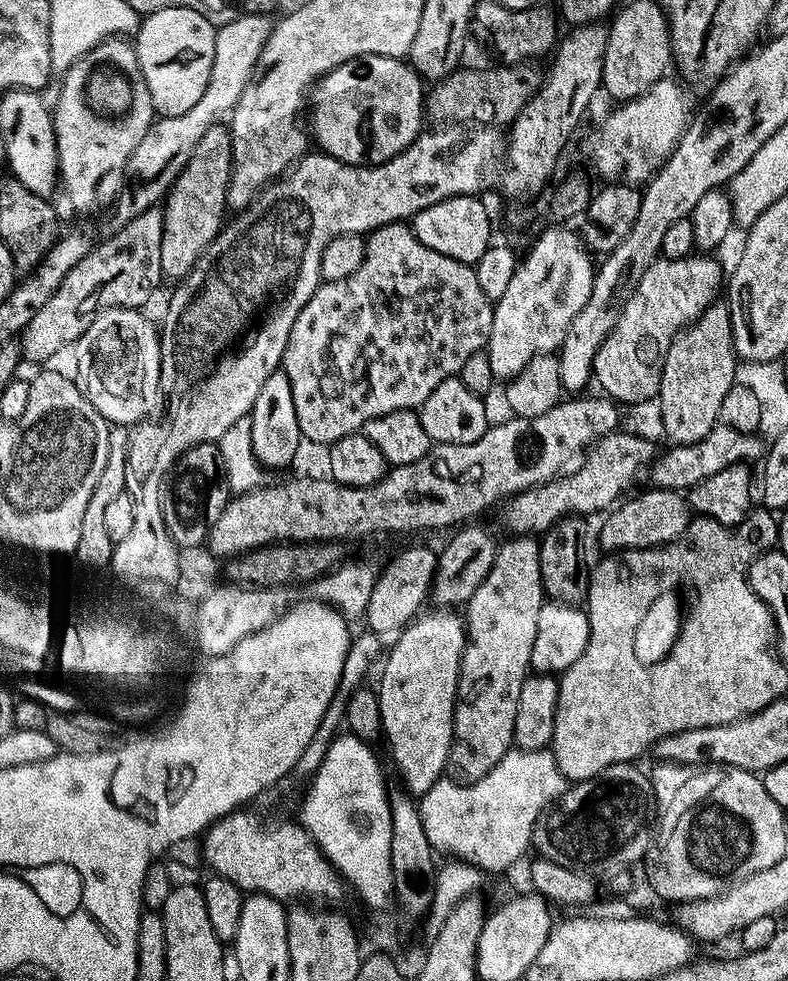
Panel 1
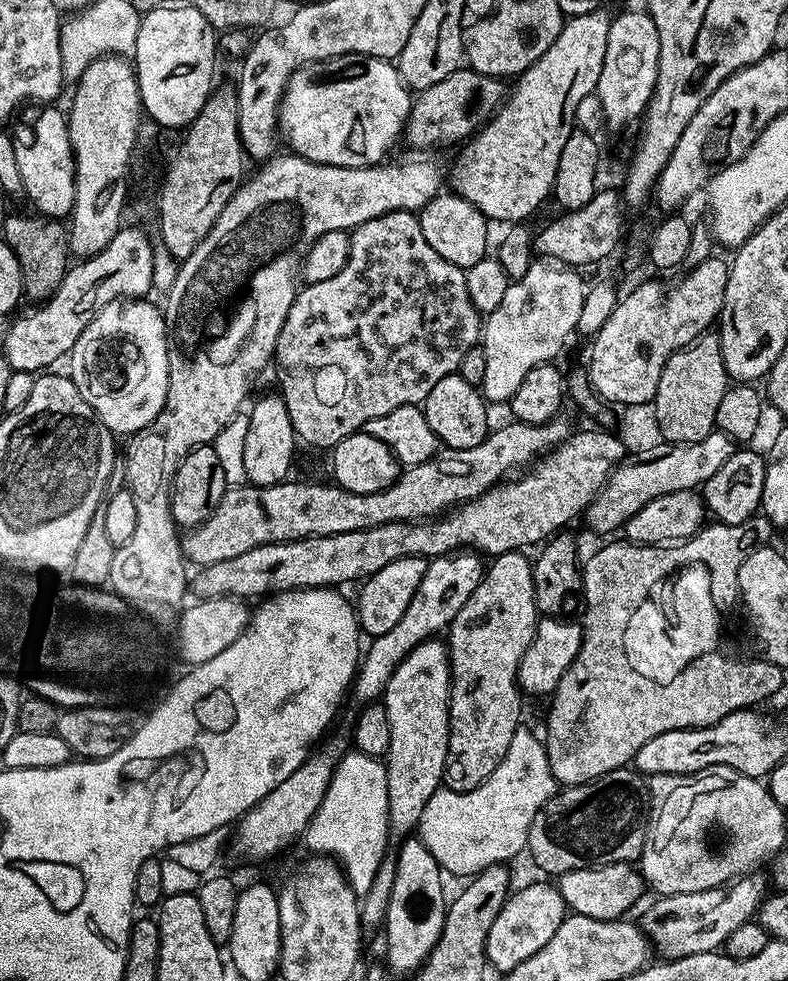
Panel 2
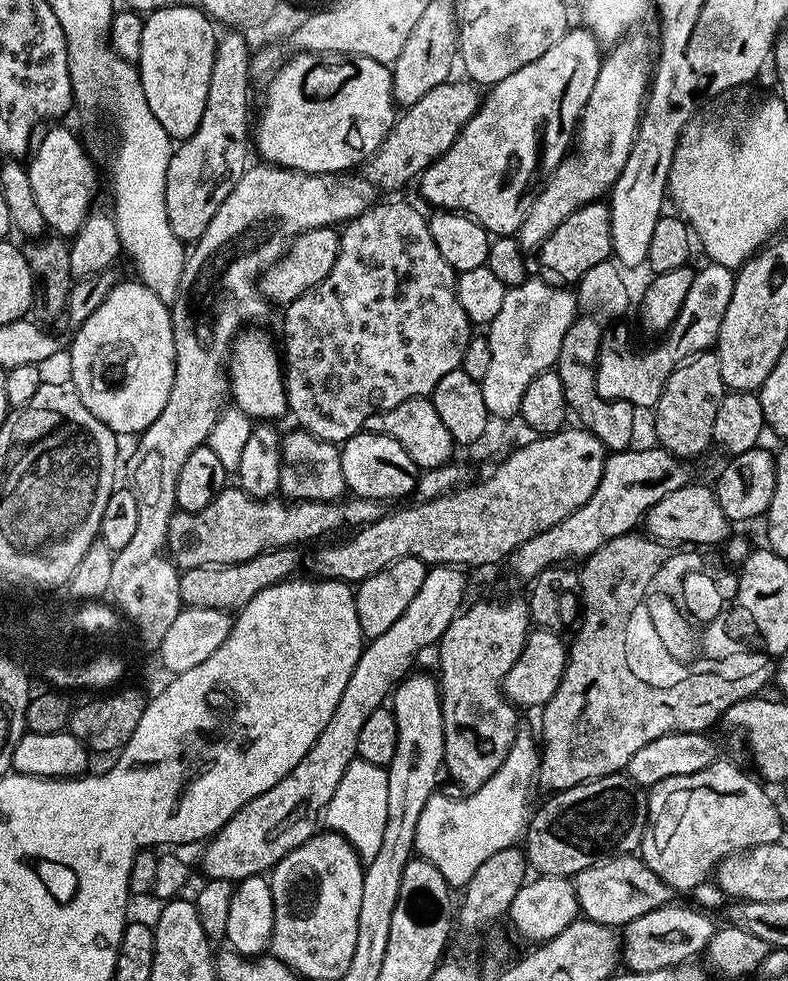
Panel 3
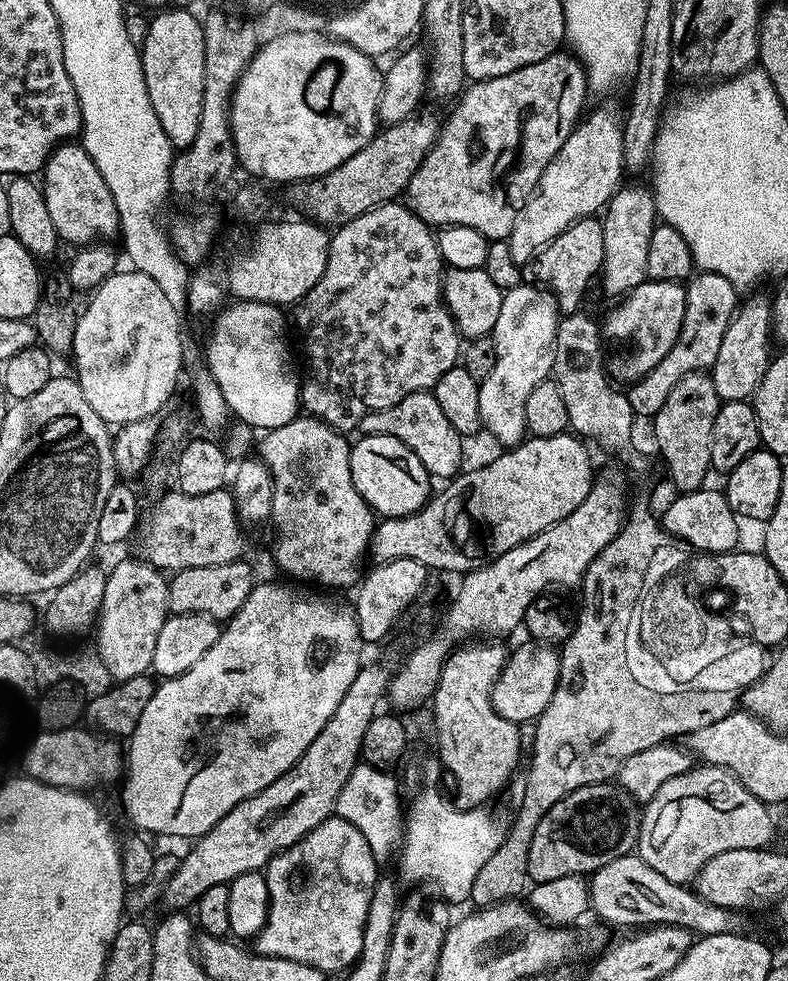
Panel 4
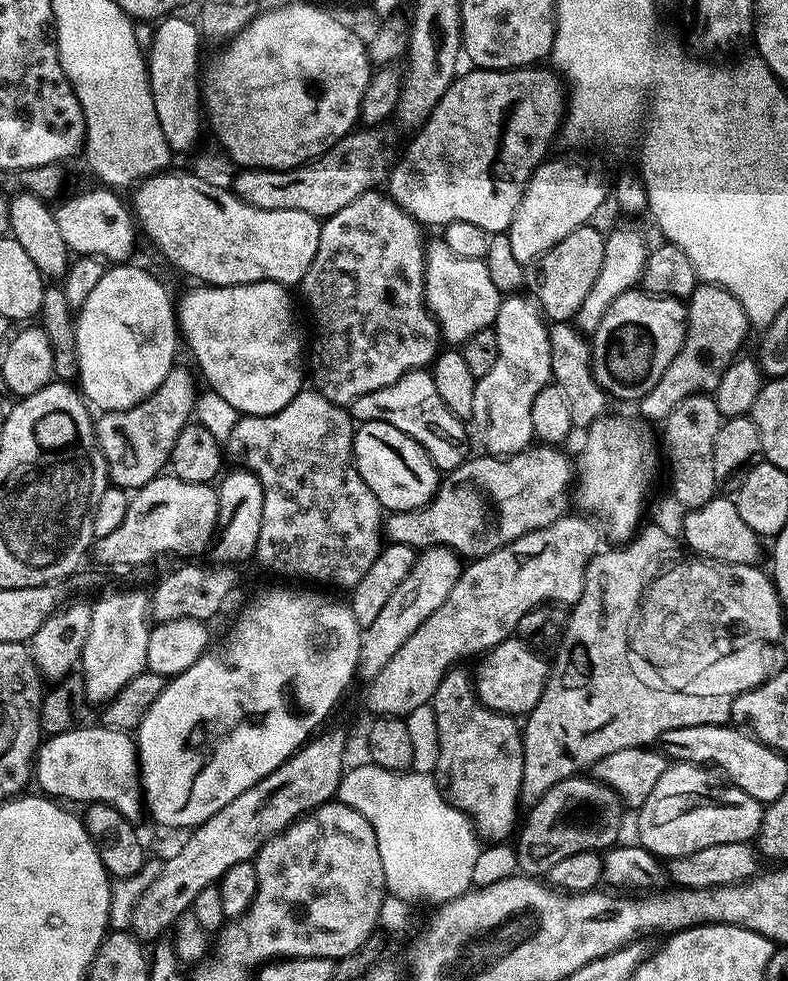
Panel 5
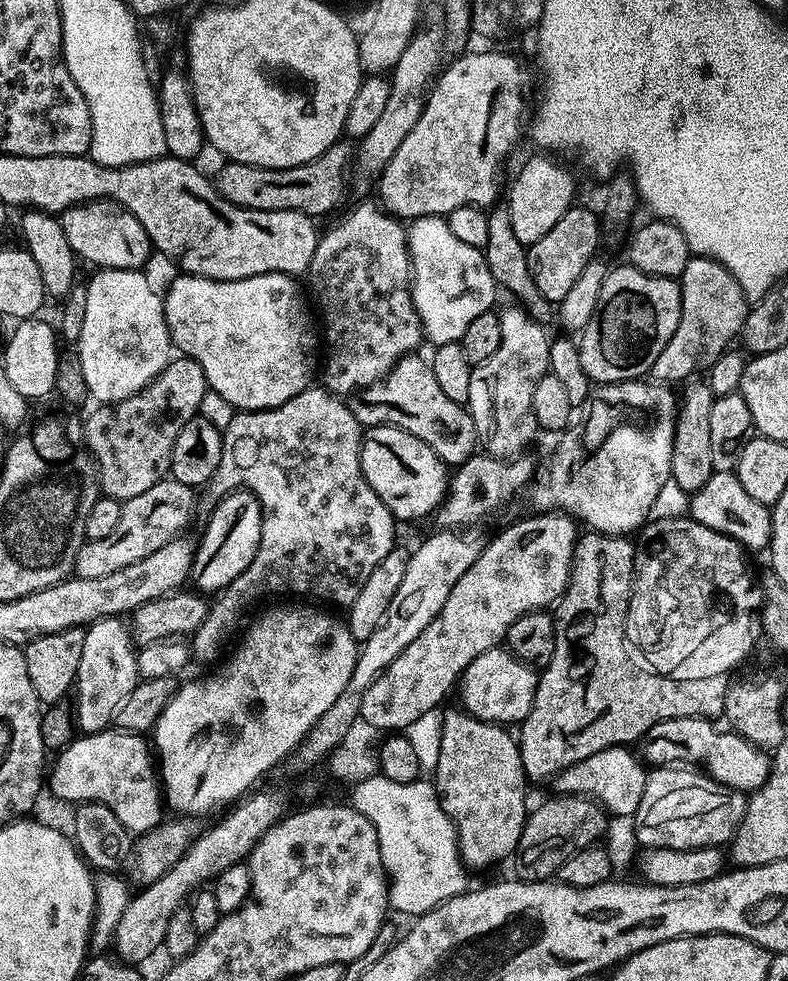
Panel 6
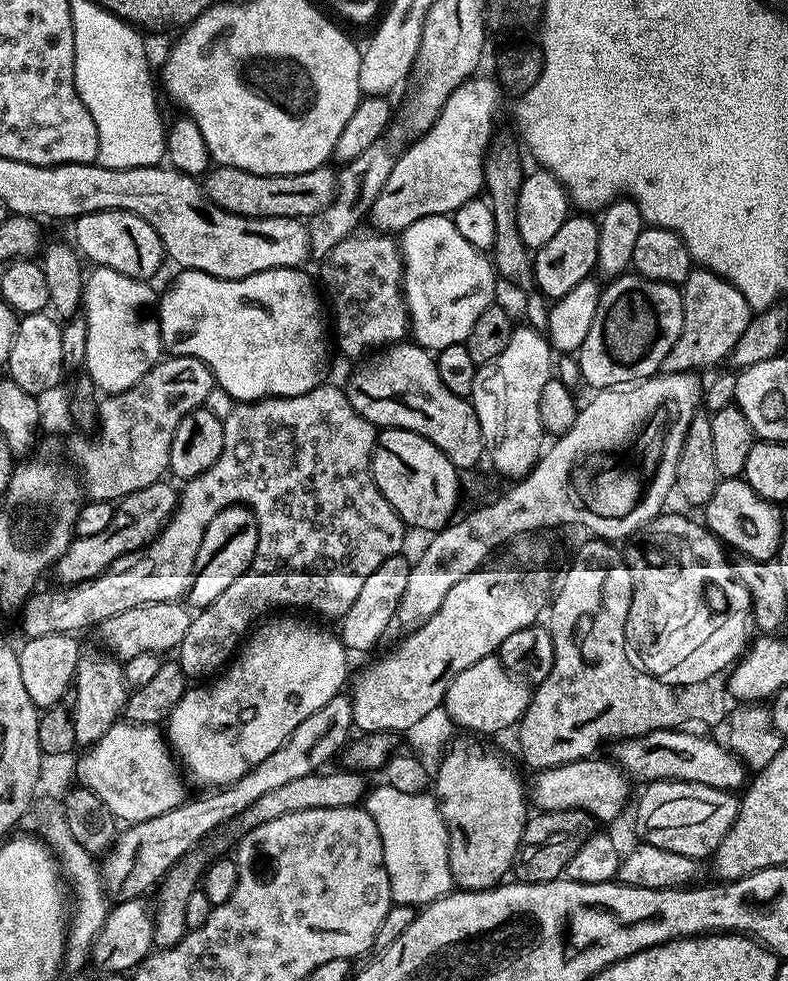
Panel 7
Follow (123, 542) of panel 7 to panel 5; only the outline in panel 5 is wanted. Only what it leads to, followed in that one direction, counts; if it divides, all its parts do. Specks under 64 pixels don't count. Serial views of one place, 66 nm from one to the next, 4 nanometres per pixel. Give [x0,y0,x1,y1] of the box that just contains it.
[83,474,222,568]

